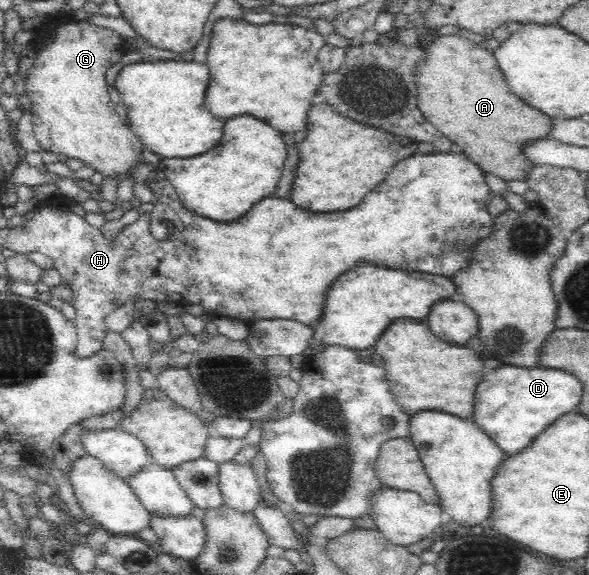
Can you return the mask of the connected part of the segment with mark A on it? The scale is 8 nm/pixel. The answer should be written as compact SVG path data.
M458 34L443 35L432 44L423 46L426 60L418 68L417 89L418 108L430 123L442 134L446 135L455 148L462 150L486 174L492 174L504 180L528 181L530 174L538 164L535 164L525 152L531 143L544 140L551 136L554 122L552 117L538 110L522 97L510 90L504 71L498 65L493 53L484 45L472 43L466 37Z

